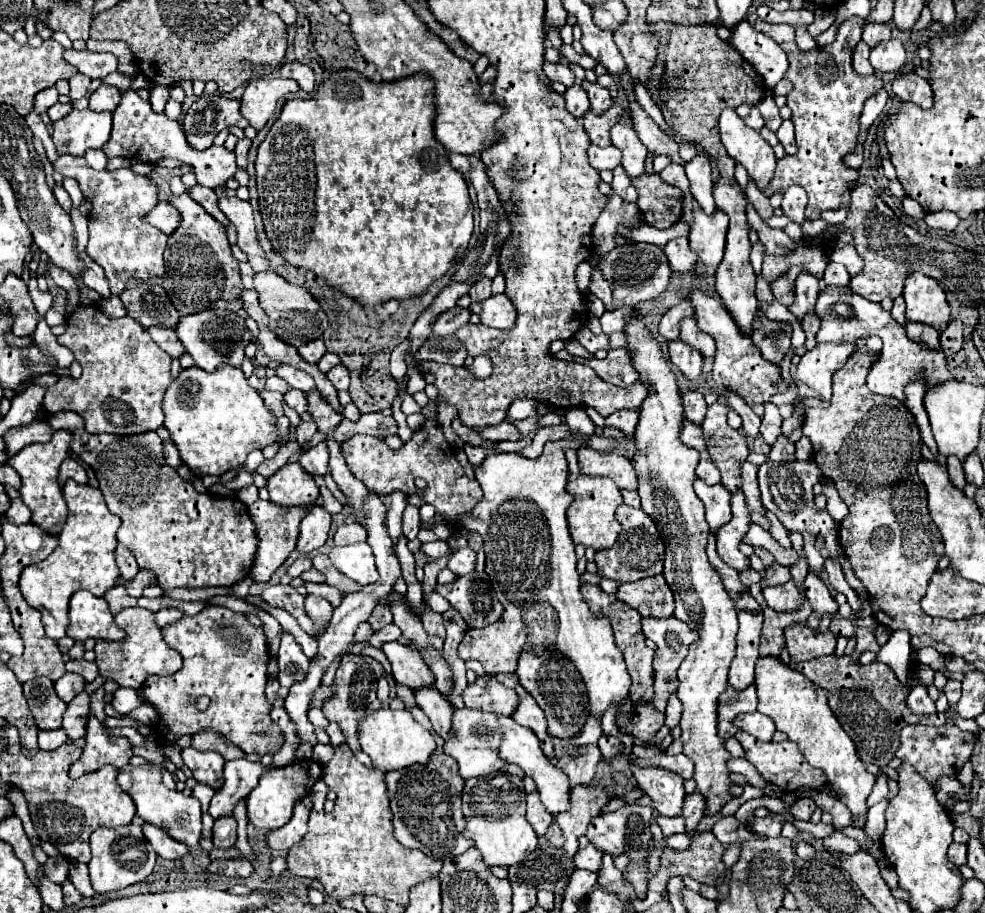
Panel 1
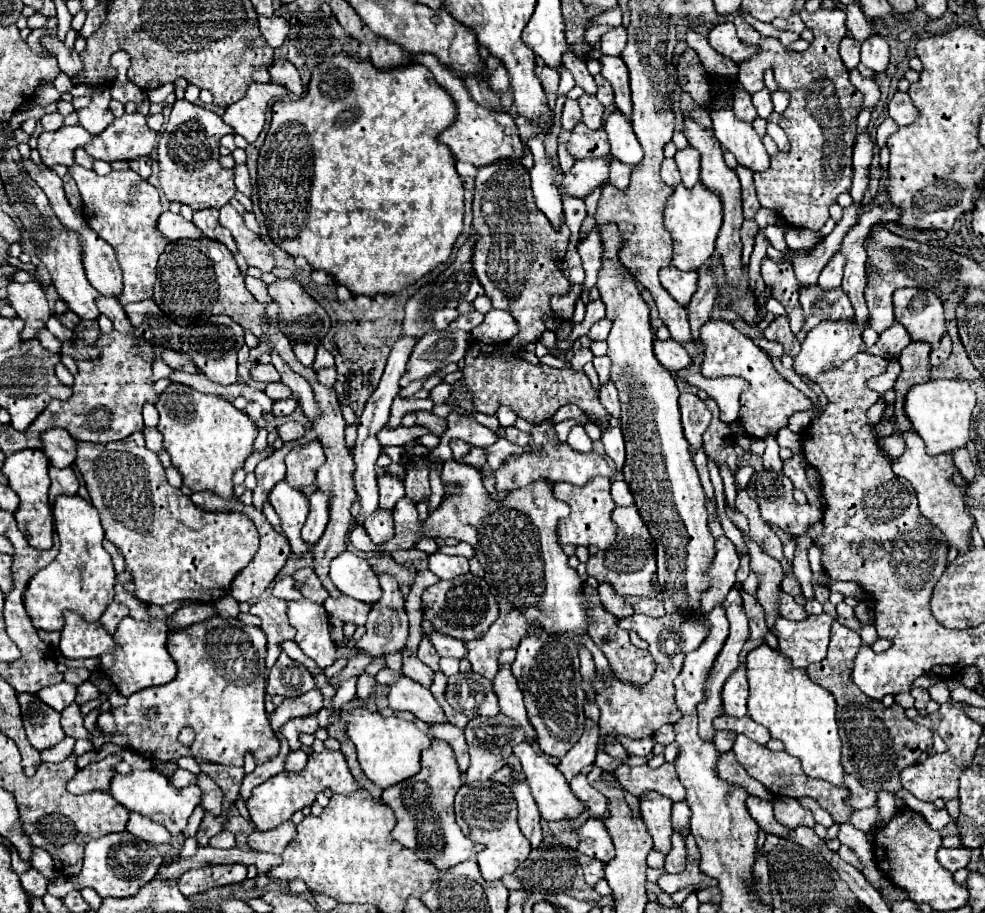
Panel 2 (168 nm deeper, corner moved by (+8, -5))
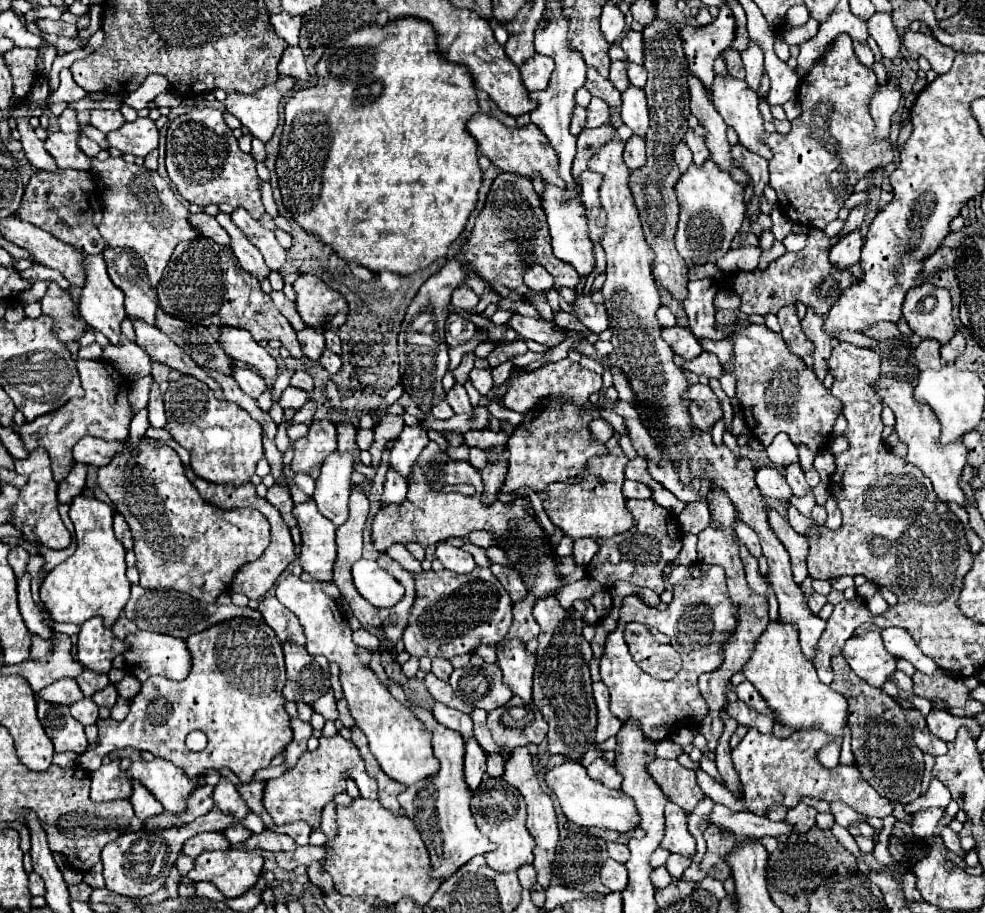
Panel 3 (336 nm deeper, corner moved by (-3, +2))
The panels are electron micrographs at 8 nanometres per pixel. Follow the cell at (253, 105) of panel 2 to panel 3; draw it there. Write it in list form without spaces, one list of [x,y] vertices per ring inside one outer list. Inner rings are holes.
[[[279,77],[279,81],[251,93],[251,95],[227,95],[225,107],[235,115],[253,137],[263,143],[271,139],[277,119],[279,119],[279,101],[281,97],[295,87],[293,77]]]

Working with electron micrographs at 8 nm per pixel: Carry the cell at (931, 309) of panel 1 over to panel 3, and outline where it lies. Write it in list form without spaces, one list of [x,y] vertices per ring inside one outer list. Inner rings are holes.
[[[921,283],[907,291],[903,319],[921,339],[937,339],[939,343],[947,343],[957,331],[951,315],[949,291],[931,283]]]

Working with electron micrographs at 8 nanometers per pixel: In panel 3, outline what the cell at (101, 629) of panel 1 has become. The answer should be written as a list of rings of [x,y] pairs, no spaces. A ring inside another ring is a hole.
[[[91,617],[81,625],[77,659],[83,667],[97,673],[109,673],[111,661],[125,649],[127,645],[119,641],[109,627],[103,625],[101,617]]]

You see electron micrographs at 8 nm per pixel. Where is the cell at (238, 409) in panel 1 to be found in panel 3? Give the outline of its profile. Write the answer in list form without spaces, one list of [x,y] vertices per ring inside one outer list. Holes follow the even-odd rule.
[[[181,375],[175,383],[171,383],[163,399],[167,413],[165,429],[191,453],[191,469],[197,477],[233,487],[241,487],[251,481],[257,461],[263,457],[259,421],[255,421],[237,403],[217,399],[203,381],[191,375]]]

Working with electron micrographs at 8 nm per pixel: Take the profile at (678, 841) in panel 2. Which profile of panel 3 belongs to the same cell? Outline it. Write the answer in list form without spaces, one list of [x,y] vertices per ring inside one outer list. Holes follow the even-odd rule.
[[[671,855],[671,857],[667,859],[667,863],[665,863],[667,871],[669,871],[671,877],[675,877],[675,879],[679,879],[689,865],[691,865],[691,857],[685,857],[685,855]]]

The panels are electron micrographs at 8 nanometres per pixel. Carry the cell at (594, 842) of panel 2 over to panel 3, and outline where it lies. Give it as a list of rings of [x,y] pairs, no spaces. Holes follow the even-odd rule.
[[[607,843],[607,855],[611,857],[611,859],[615,859],[615,861],[619,861],[619,863],[625,863],[627,861],[627,853],[629,853],[629,849],[625,847],[625,845],[621,845],[621,843]]]

